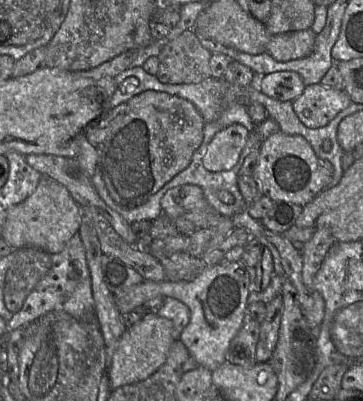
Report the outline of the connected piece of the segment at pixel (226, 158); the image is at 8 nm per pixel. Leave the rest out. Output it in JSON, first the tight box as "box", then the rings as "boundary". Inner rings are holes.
{"box":[203,124,249,172],"boundary":[[[241,124],[230,125],[217,132],[203,156],[204,167],[211,172],[232,169],[249,137],[248,129]]]}

